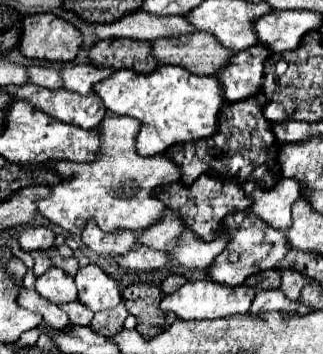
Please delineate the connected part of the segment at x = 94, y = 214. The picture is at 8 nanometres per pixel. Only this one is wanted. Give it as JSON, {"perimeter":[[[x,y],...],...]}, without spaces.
{"perimeter":[[[108,115],[98,125],[102,145],[94,161],[58,161],[52,165],[52,169],[62,177],[62,181],[50,185],[48,197],[38,199],[38,213],[72,235],[80,235],[88,219],[96,221],[100,229],[108,233],[118,229],[140,231],[144,229],[144,225],[152,225],[152,221],[156,221],[160,213],[166,213],[166,205],[154,197],[154,191],[156,187],[180,181],[182,173],[180,167],[166,157],[146,159],[136,153],[134,137],[138,127],[140,121],[132,121],[132,117]]]}

